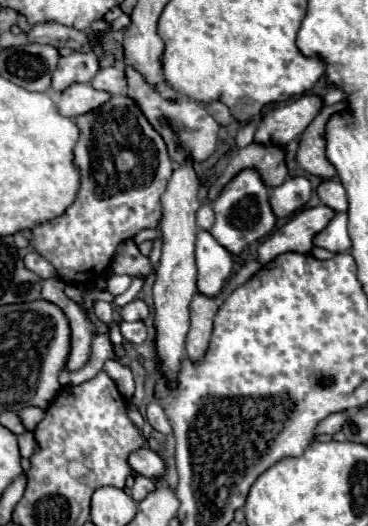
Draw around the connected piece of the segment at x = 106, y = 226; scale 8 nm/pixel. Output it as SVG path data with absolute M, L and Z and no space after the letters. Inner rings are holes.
M113 96L97 112L75 118L79 126L75 162L81 168L81 190L61 218L33 230L31 246L55 266L61 280L73 284L87 284L101 278L123 240L133 238L145 228L159 226L161 194L173 174L173 164L169 162L161 136L145 122L137 106L125 106L115 100L129 102L131 98ZM123 158L127 158L129 164L127 160L121 162L123 166L117 162Z

